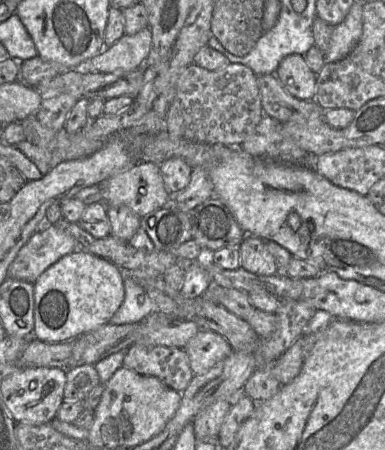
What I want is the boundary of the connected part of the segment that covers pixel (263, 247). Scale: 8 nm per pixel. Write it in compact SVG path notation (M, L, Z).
M246 235L239 245L240 267L250 273L271 276L278 273L274 256L267 248L267 241Z

